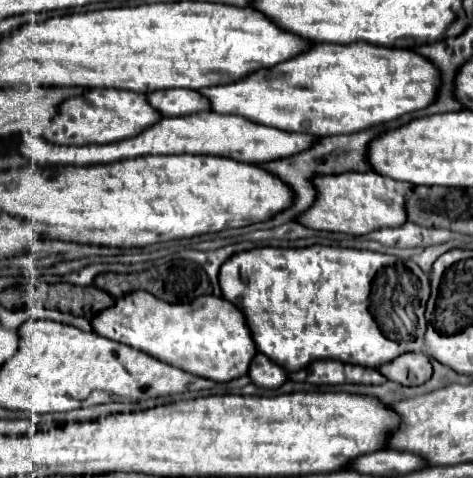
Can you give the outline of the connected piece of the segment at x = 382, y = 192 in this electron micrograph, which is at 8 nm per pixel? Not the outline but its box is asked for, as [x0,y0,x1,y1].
[300,170,414,236]

